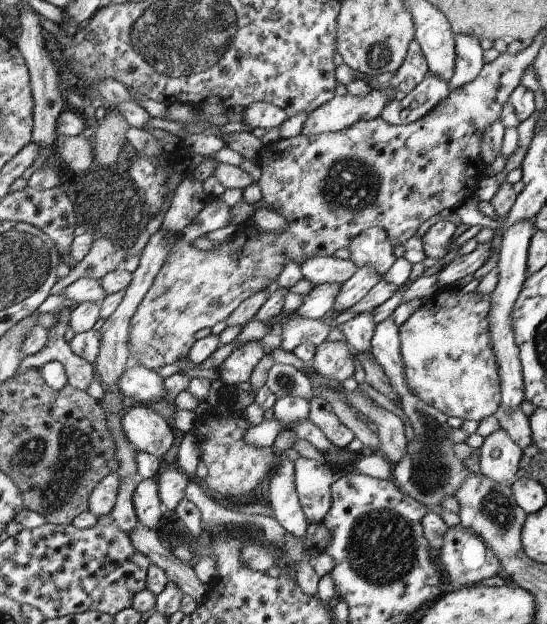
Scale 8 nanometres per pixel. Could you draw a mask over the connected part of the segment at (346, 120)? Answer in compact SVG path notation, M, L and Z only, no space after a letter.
M384 86L382 90L373 89L364 96L346 93L331 98L330 102L325 102L307 114L301 134L318 136L322 133L333 133L348 128L355 122L376 118L390 102L388 94L392 93L390 86Z

